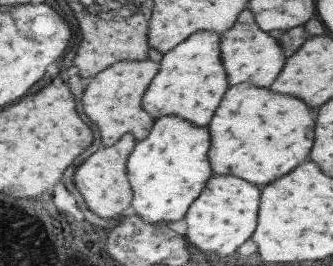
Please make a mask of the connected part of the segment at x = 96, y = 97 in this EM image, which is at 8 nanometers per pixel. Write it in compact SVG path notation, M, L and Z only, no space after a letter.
M146 58L139 61L118 61L86 80L89 83L81 95L81 111L97 127L101 147L113 145L124 133L132 133L135 142L146 137L154 121L141 108L140 99L158 67L159 62L151 62Z

